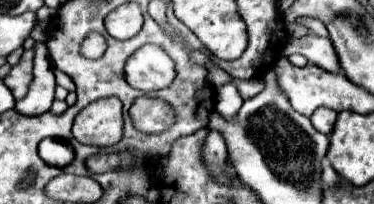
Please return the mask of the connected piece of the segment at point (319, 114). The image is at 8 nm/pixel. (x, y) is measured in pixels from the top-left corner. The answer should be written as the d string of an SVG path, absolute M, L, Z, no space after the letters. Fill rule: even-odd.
M318 108L312 116L310 116L310 122L314 122L314 128L322 134L330 134L332 128L334 128L334 122L336 122L336 112L330 110L330 108Z

